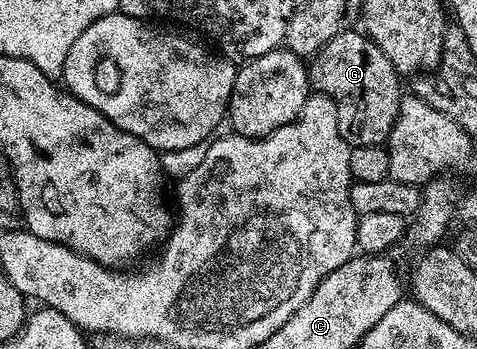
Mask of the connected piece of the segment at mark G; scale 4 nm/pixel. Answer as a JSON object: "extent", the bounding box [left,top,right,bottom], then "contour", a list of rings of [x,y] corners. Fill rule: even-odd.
{"extent":[309,30,404,148],"contour":[[[343,30],[336,34],[309,61],[310,83],[315,93],[334,101],[336,118],[340,126],[340,138],[351,148],[385,145],[390,139],[394,120],[404,89],[398,85],[400,73],[384,58],[384,50],[376,46],[361,31]]]}

